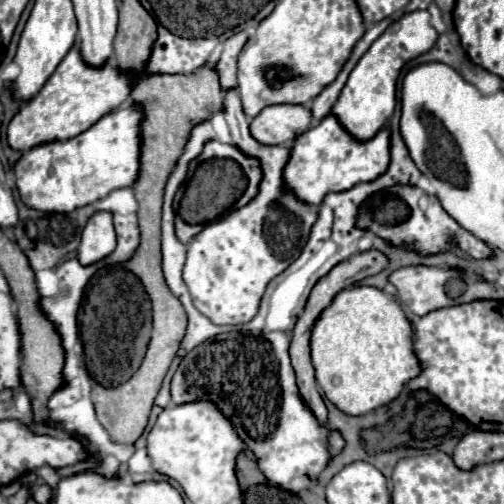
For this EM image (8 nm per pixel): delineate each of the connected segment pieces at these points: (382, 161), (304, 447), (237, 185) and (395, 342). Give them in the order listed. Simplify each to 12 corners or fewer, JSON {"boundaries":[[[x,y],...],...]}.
{"boundaries":[[[327,115],[301,133],[285,187],[319,205],[389,165],[389,131],[355,141]],[[283,331],[181,359],[171,403],[209,399],[277,487],[343,439],[305,405]],[[207,141],[179,203],[187,225],[225,217],[257,195],[259,159]],[[339,291],[311,331],[317,385],[347,415],[419,373],[405,311]]]}

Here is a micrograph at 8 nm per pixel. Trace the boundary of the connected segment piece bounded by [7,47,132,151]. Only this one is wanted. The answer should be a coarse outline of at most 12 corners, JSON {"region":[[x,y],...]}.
{"region":[[73,47],[7,125],[27,151],[130,106],[131,75]]}

